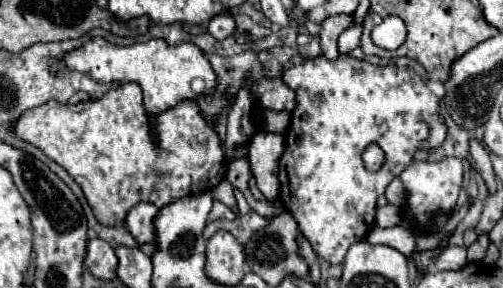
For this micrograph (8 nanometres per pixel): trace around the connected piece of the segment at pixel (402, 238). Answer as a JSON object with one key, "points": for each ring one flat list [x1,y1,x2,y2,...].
{"points":[[394,225,394,227,386,227,386,229,372,227,370,233,366,235,366,241,374,243,374,245,390,245,404,255,410,255,416,245,414,235,408,229,404,229,402,225]]}

